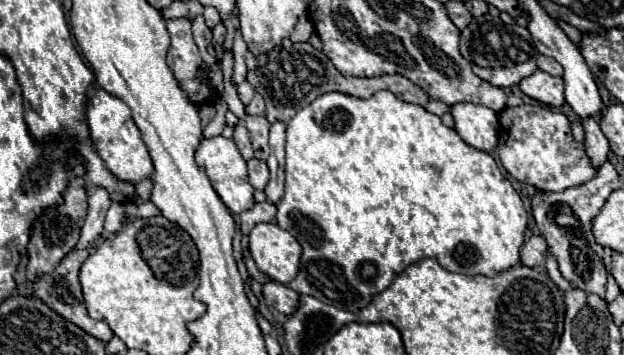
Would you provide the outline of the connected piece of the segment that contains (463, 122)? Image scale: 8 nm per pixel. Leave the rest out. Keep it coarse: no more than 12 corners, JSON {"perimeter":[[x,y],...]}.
{"perimeter":[[485,106],[451,108],[457,134],[469,146],[497,146],[499,116]]}

